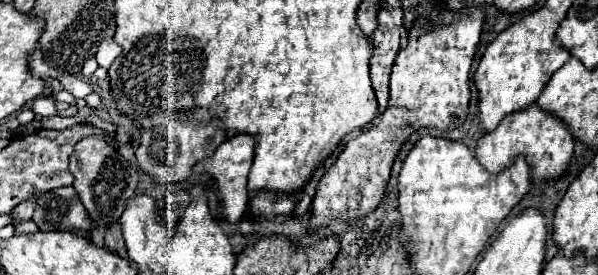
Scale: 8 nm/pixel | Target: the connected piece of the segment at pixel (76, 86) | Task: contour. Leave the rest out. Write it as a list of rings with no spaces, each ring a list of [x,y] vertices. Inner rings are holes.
[[[66,74],[66,76],[58,76],[58,80],[64,86],[64,90],[74,94],[74,98],[86,98],[94,90],[94,84],[90,84],[86,78],[80,78],[80,76]]]

